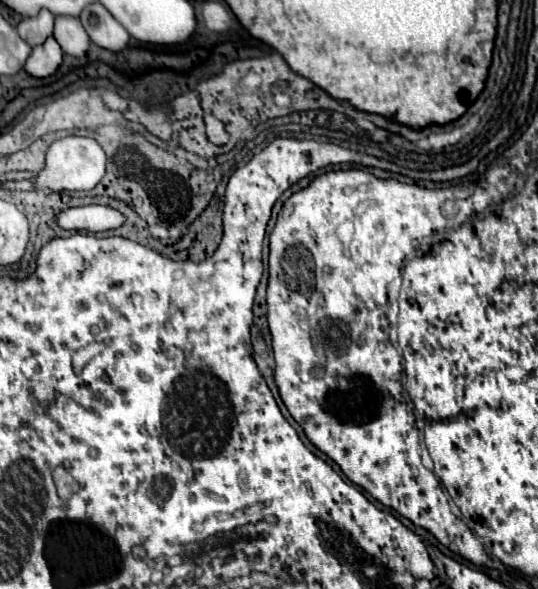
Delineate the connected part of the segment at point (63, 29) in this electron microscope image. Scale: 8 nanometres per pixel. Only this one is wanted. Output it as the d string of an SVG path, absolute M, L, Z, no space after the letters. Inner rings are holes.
M54 17L54 37L62 51L74 57L82 57L90 47L90 37L78 17Z

